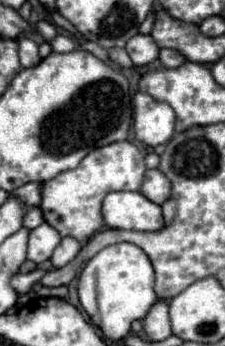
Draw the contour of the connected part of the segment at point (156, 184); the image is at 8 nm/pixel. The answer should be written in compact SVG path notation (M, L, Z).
M149 169L145 173L145 181L143 181L139 191L149 201L155 201L157 205L161 205L171 197L171 181L159 169Z

